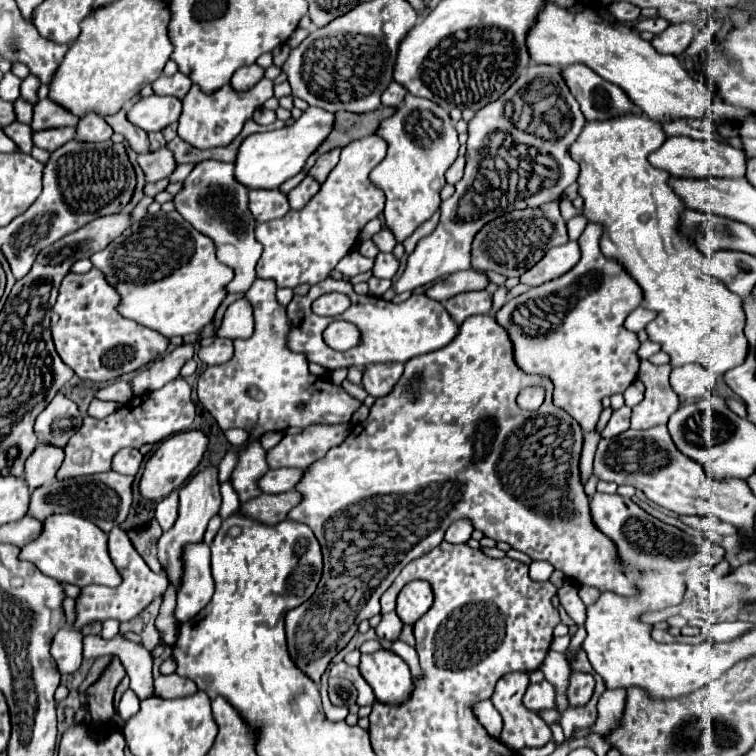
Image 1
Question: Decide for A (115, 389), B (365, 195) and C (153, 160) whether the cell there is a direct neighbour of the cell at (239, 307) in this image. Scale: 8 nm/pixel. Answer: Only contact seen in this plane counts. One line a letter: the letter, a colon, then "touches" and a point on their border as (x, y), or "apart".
A: apart
B: apart
C: apart

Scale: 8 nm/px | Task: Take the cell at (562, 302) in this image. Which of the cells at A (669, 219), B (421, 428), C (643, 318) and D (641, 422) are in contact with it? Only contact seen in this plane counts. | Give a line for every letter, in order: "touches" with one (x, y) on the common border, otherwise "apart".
A: touches (617, 261)
B: touches (537, 374)
C: touches (625, 320)
D: touches (638, 368)

